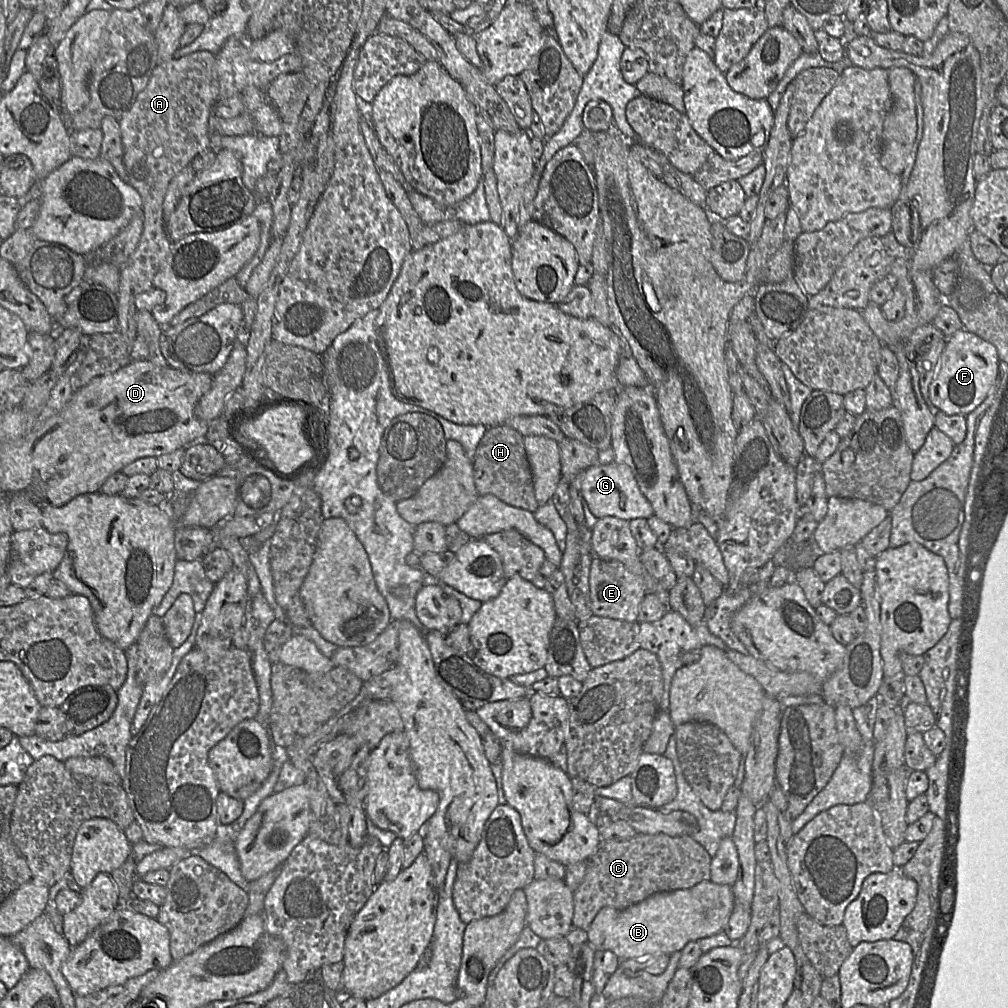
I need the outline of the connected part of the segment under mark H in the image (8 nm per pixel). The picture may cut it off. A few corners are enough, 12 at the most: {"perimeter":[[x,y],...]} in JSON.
{"perimeter":[[489,427],[472,466],[479,496],[530,512],[535,499],[524,437]]}

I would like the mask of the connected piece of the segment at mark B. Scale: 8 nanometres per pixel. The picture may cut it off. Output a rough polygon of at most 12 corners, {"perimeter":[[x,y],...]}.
{"perimeter":[[710,880],[602,908],[588,943],[620,960],[723,932],[732,886]]}

